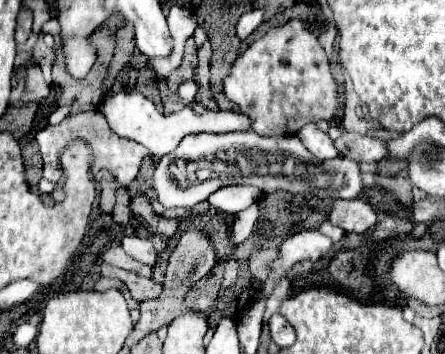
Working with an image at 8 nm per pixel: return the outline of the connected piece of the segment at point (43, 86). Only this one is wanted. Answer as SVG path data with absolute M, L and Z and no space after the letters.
M29 65L27 67L27 77L25 77L25 91L21 95L23 103L31 103L31 101L41 101L49 95L49 85L43 79L41 67L39 65Z

